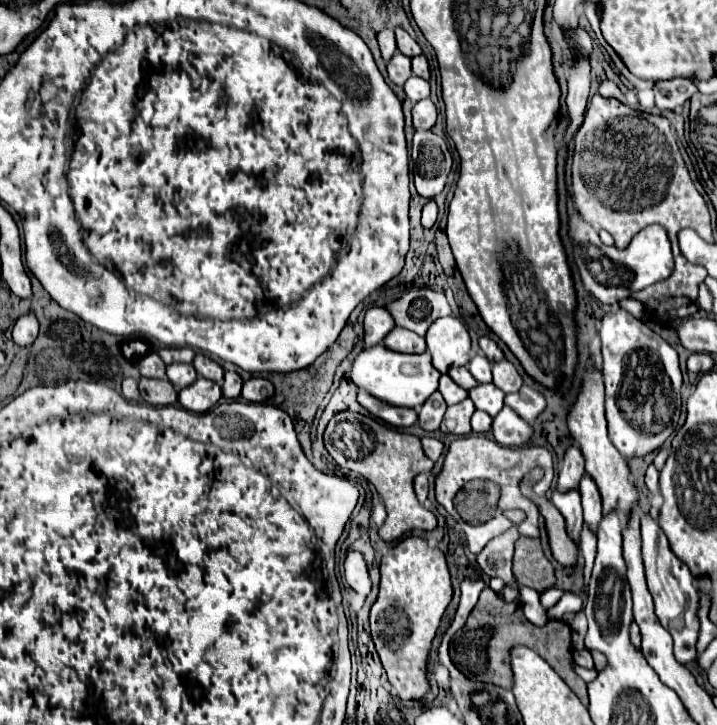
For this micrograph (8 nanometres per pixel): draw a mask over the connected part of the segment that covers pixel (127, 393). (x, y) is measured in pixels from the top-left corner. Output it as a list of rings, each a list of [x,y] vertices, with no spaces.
[[[125,378],[125,380],[123,380],[123,396],[125,396],[127,400],[139,400],[137,380],[133,380],[133,378]]]

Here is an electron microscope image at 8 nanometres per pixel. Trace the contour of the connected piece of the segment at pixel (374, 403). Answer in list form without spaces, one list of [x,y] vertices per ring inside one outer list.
[[[359,390],[357,394],[357,402],[369,410],[373,416],[381,418],[383,422],[395,426],[395,428],[409,428],[417,422],[417,412],[413,408],[399,408],[399,406],[391,406],[387,402],[377,400],[375,396],[371,396],[365,390]]]

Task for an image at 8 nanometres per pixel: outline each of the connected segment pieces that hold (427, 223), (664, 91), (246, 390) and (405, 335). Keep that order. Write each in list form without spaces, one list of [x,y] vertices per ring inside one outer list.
[[[429,200],[423,206],[423,218],[421,218],[423,228],[431,228],[435,224],[435,220],[437,220],[437,204],[435,204],[435,200]]]
[[[671,78],[671,80],[659,80],[653,92],[657,108],[677,110],[697,92],[697,86],[689,78]]]
[[[249,378],[245,384],[243,384],[243,392],[241,392],[241,398],[249,400],[249,402],[267,402],[271,396],[275,394],[275,388],[273,384],[267,380],[267,378]]]
[[[393,328],[387,336],[385,336],[385,346],[395,350],[395,352],[407,352],[407,354],[421,354],[425,352],[425,338],[417,336],[415,332],[407,330],[407,328]]]

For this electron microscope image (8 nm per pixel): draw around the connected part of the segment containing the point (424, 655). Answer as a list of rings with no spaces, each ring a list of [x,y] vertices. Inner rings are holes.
[[[417,536],[403,538],[389,550],[389,554],[383,556],[379,598],[371,608],[371,636],[377,654],[381,658],[381,664],[389,676],[389,682],[397,690],[401,700],[421,700],[431,688],[427,680],[427,658],[429,658],[431,642],[437,634],[443,612],[449,606],[451,598],[453,598],[453,586],[451,586],[445,554],[439,548],[427,546],[423,538]]]

